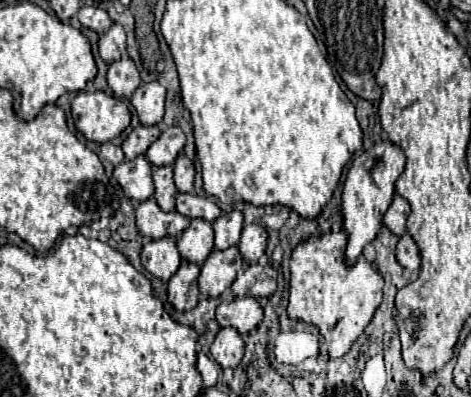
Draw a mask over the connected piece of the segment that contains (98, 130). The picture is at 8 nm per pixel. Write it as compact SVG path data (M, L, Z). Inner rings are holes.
M81 91L71 101L75 127L89 141L107 143L119 137L131 123L129 107L123 99L105 91Z

